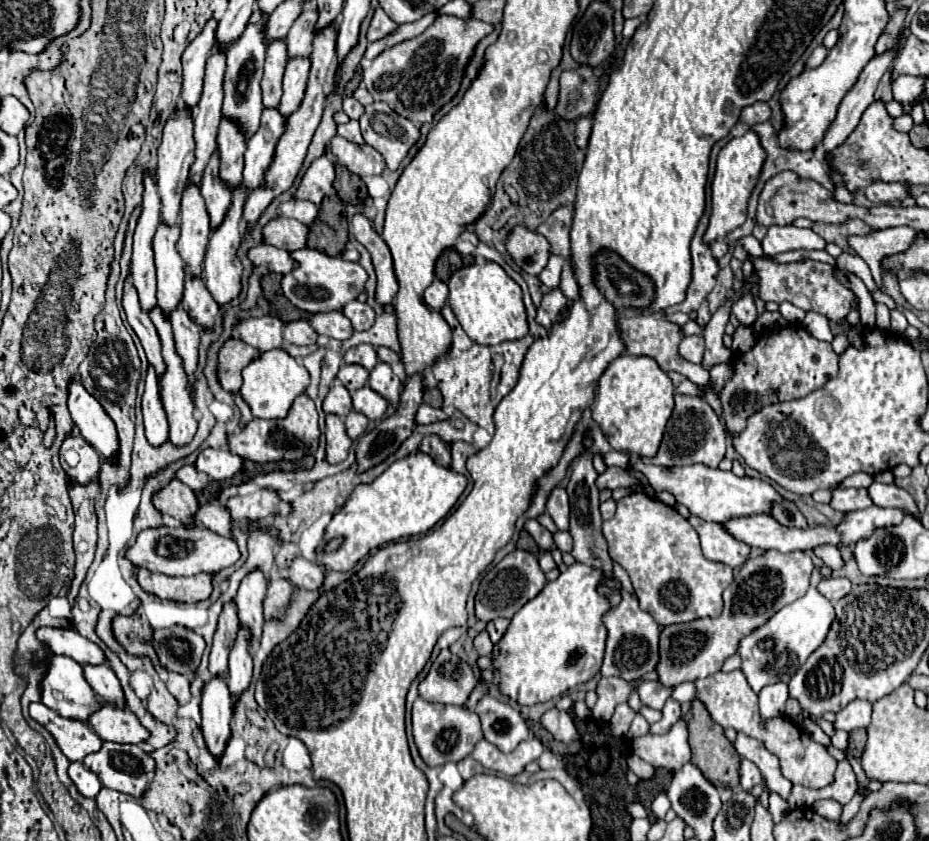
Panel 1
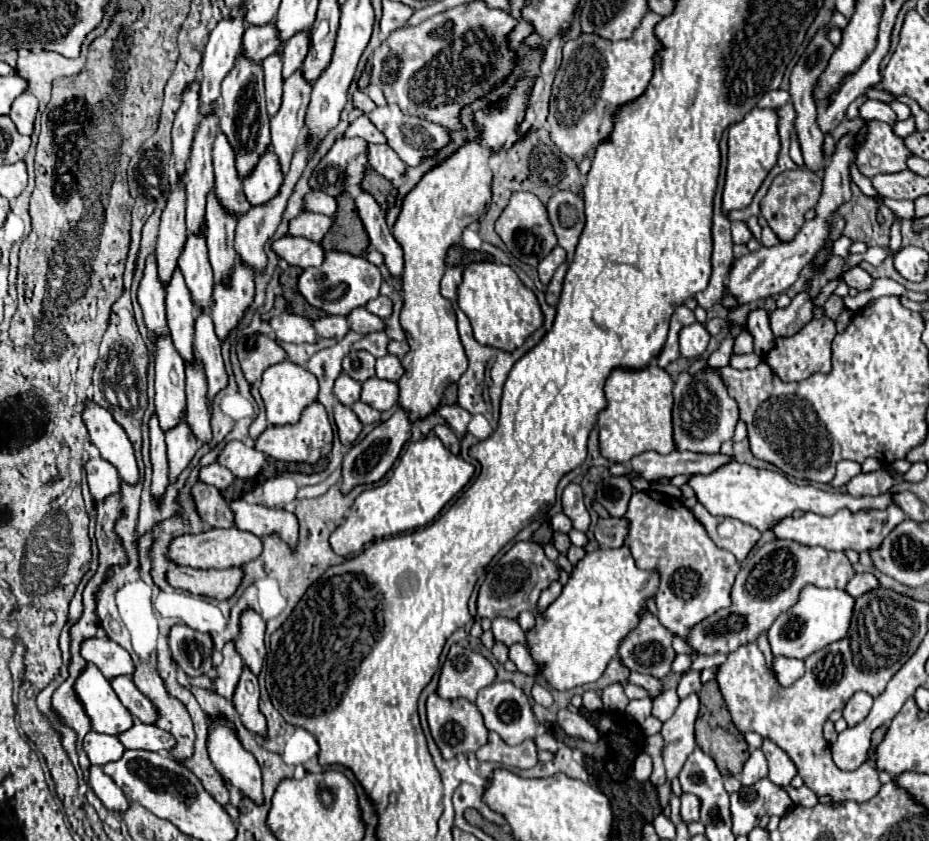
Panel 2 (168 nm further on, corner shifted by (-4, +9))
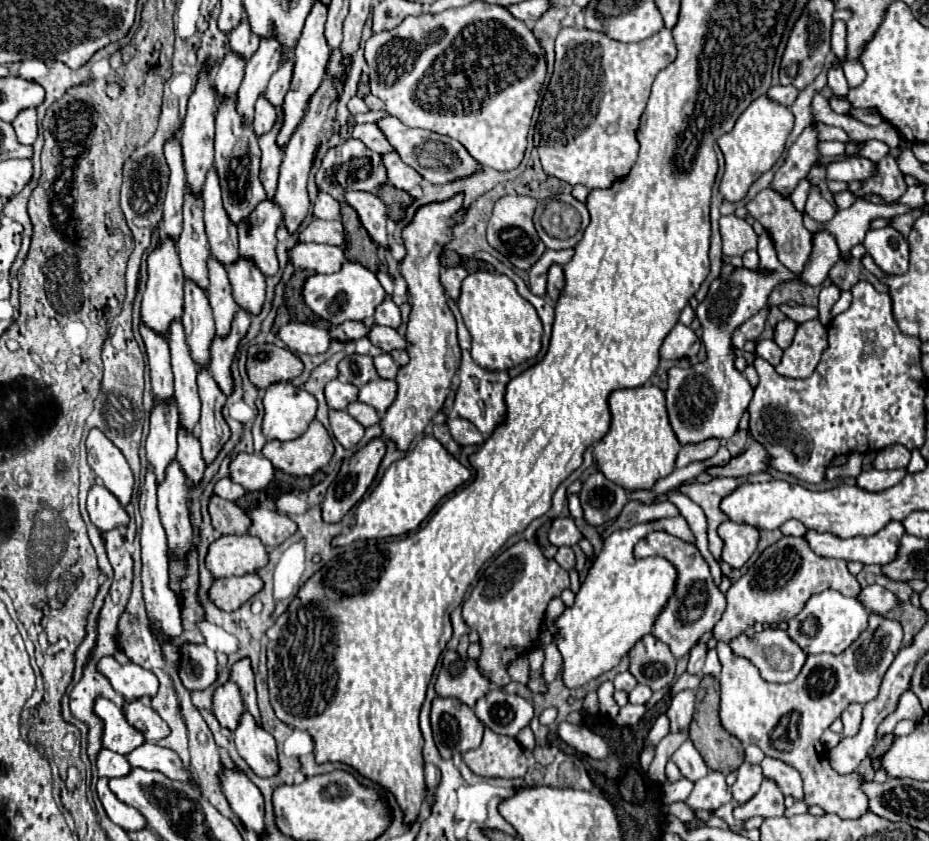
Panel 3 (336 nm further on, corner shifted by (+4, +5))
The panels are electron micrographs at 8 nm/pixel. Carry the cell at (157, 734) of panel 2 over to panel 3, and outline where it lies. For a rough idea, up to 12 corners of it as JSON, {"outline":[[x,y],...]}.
{"outline":[[141,744],[131,766],[159,770],[173,780],[189,780],[181,758],[159,744]]}

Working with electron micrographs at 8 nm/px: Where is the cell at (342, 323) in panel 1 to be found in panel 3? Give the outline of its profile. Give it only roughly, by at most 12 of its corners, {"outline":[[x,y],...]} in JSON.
{"outline":[[369,322],[371,344],[383,352],[407,348],[397,330]]}

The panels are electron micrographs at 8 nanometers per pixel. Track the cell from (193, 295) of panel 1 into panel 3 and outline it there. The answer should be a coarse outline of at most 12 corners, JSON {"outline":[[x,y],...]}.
{"outline":[[197,368],[199,440],[209,464],[229,438],[227,398],[209,368]]}

